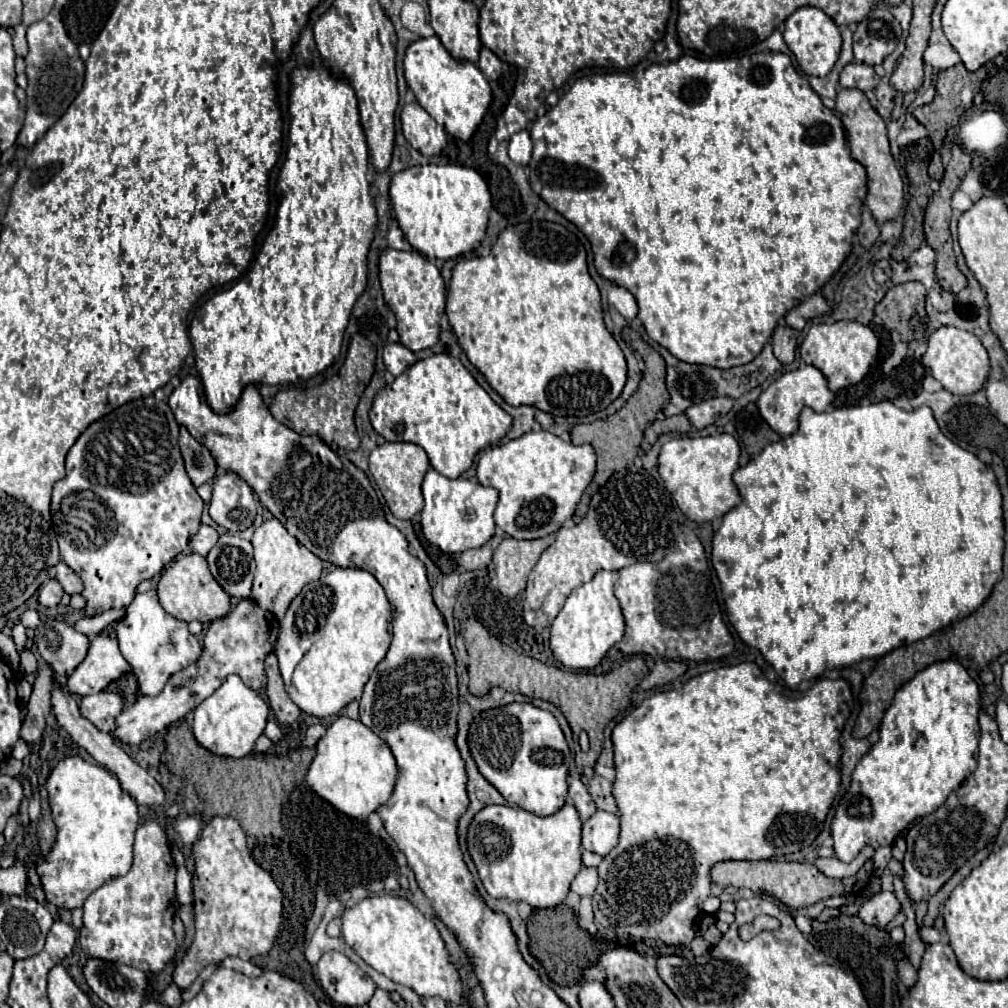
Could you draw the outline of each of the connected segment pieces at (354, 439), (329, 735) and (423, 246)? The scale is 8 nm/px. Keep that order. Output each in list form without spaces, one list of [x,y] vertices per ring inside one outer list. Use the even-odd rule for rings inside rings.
[[[354,334],[350,340],[350,346],[348,346],[344,366],[338,376],[334,376],[332,380],[328,380],[320,386],[308,388],[308,390],[300,390],[300,388],[280,390],[274,396],[270,412],[278,422],[286,424],[288,428],[296,430],[298,434],[320,436],[332,448],[356,450],[360,446],[360,438],[358,438],[358,432],[354,426],[354,410],[358,406],[358,400],[360,400],[364,388],[368,386],[368,382],[374,374],[374,364],[376,364],[376,348],[362,334]]]
[[[340,716],[316,744],[316,756],[308,768],[306,782],[320,798],[330,802],[342,814],[366,820],[392,796],[396,774],[398,768],[390,746],[360,720]]]
[[[428,164],[402,170],[392,178],[390,198],[406,240],[432,260],[450,260],[472,252],[486,236],[492,196],[484,178],[472,168]]]

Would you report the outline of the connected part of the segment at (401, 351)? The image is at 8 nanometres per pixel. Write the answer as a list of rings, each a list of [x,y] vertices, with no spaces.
[[[386,344],[384,346],[384,364],[390,374],[400,376],[414,362],[416,362],[416,356],[406,346],[402,346],[402,344]]]

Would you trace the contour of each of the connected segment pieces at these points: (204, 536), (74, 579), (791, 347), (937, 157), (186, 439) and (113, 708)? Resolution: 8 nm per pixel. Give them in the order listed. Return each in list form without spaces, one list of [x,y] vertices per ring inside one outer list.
[[[202,524],[200,530],[198,530],[198,534],[192,538],[190,546],[192,546],[192,550],[194,550],[196,554],[206,556],[206,554],[210,552],[210,548],[212,548],[216,542],[218,542],[218,532],[216,532],[212,526]]]
[[[58,562],[54,568],[52,568],[52,574],[54,578],[60,582],[60,586],[64,588],[66,594],[80,594],[82,592],[82,582],[80,578],[76,576],[76,572],[72,568],[68,568],[64,562]]]
[[[778,326],[772,336],[772,346],[774,346],[774,356],[782,364],[790,364],[796,354],[796,334],[788,326]]]
[[[935,150],[931,156],[928,174],[930,174],[934,180],[940,180],[942,174],[944,174],[944,166],[942,166],[942,158],[939,150]]]
[[[184,426],[180,428],[178,444],[180,444],[184,464],[186,464],[186,472],[188,472],[194,486],[202,486],[204,482],[208,482],[216,476],[214,458],[196,438],[190,436],[190,432]]]
[[[98,692],[92,696],[84,696],[80,702],[80,712],[88,718],[100,732],[116,730],[116,716],[124,708],[122,696],[116,692]]]

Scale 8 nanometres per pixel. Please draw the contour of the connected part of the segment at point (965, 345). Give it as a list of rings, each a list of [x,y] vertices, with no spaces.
[[[954,326],[938,328],[928,338],[928,350],[922,356],[922,364],[952,394],[974,394],[982,390],[990,374],[990,360],[982,342],[972,332],[966,332]]]

